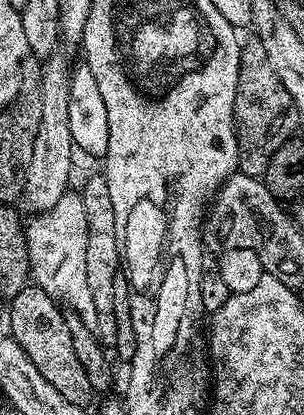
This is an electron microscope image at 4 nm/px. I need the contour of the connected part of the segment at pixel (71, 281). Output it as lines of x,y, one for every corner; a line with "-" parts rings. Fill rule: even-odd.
67,192
50,210
40,211
40,213
38,213
36,216
30,218
33,219
28,219
25,227
25,239
27,240
27,248
29,249
29,268
31,271
32,281
39,288
43,288
43,292
47,292
47,296
51,296
54,302
60,304
65,310
75,312
79,316
79,320
83,320
83,324
96,327
97,309
95,308
95,299
91,297
91,288
87,284
87,211
85,211
83,208
83,200
81,199
80,193

